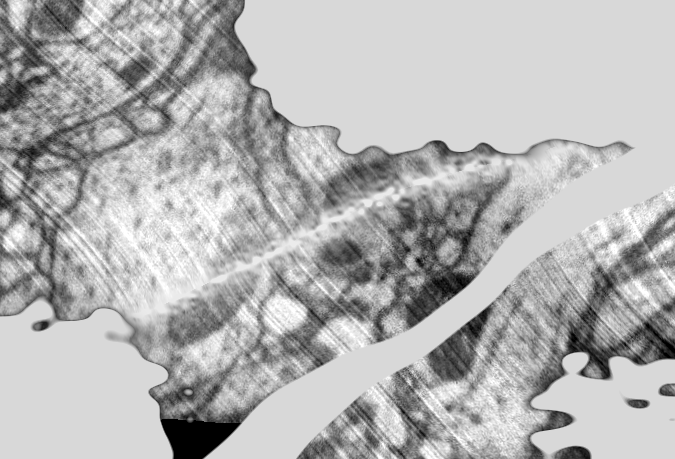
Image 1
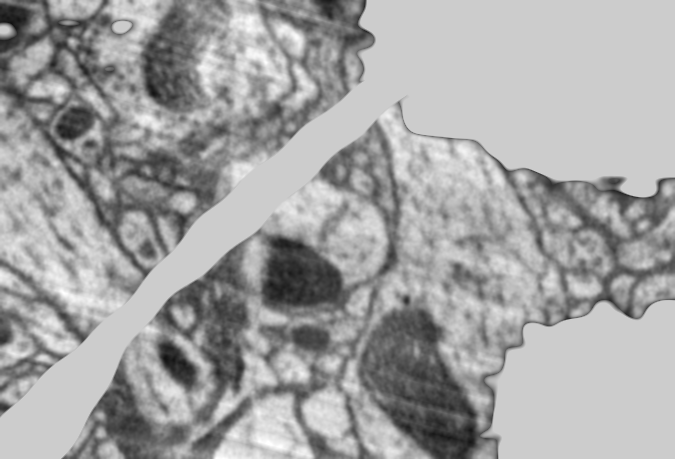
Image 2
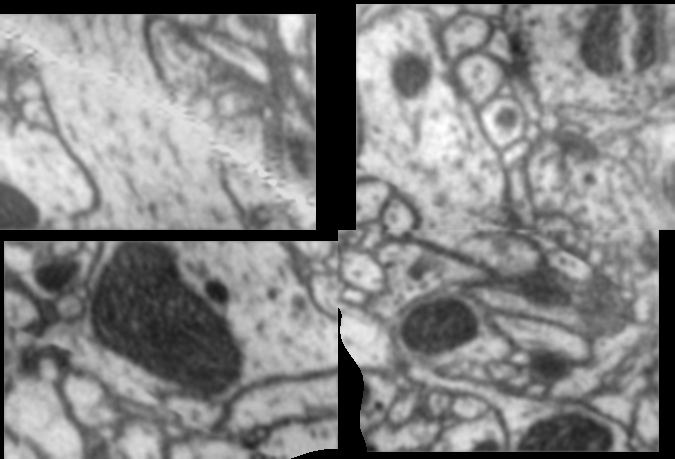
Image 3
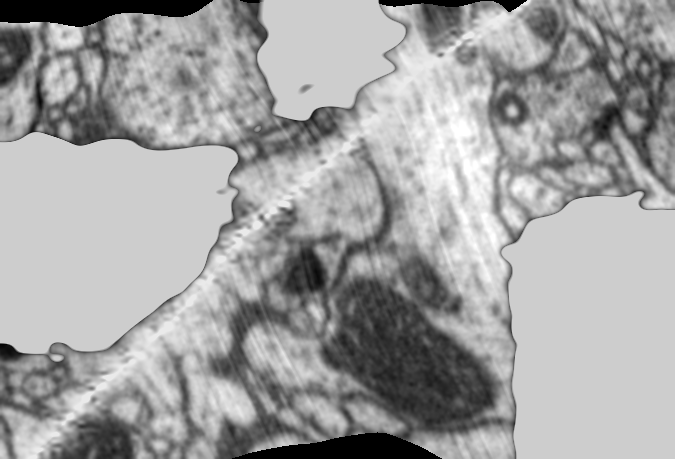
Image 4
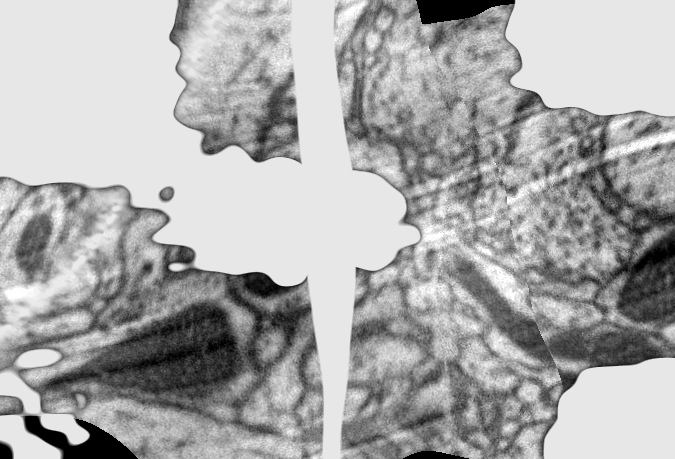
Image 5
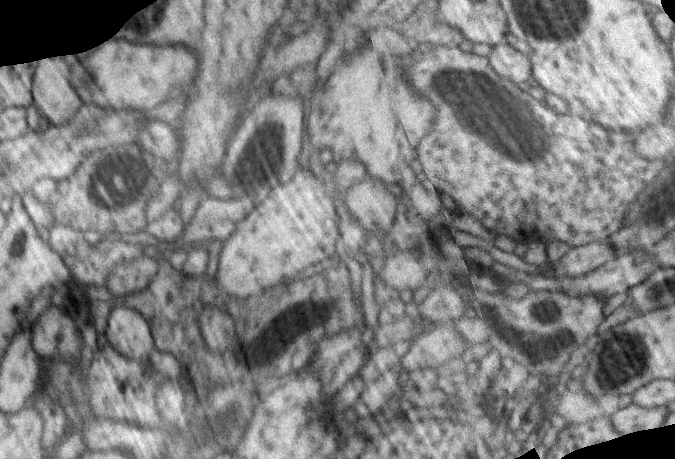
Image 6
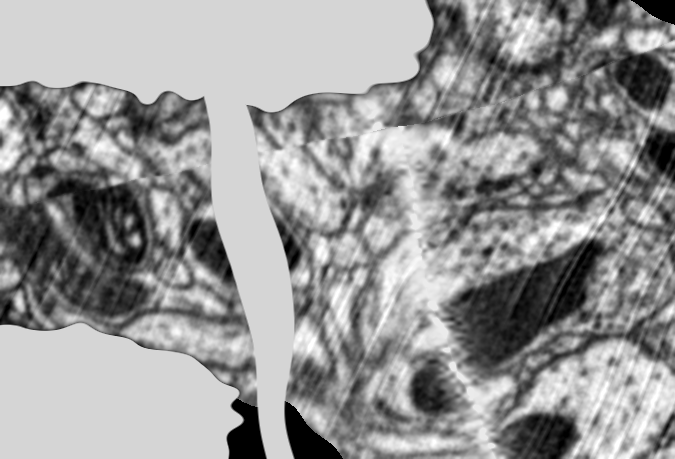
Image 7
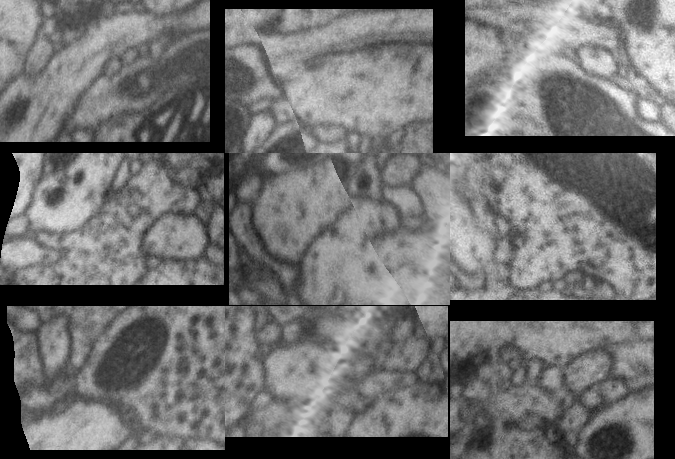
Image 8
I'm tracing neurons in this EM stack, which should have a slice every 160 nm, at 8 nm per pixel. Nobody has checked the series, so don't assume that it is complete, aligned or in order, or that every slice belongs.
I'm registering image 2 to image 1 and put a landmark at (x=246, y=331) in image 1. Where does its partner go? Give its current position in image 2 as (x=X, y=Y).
(x=368, y=423)

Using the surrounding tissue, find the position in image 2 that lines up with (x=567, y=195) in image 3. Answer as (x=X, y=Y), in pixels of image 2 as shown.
(x=136, y=224)

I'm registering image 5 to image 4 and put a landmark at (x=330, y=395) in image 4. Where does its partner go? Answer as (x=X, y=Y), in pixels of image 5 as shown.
(x=297, y=402)

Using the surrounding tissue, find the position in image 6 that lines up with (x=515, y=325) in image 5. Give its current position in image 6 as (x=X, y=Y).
(x=524, y=336)

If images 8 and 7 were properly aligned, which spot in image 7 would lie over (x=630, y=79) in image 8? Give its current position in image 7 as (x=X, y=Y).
(x=517, y=379)

